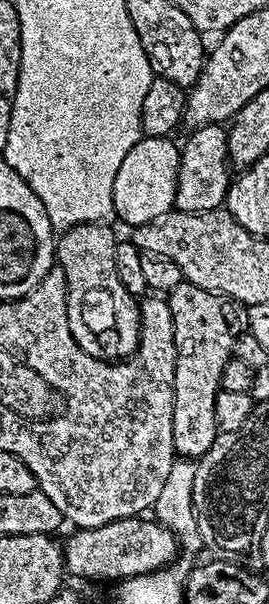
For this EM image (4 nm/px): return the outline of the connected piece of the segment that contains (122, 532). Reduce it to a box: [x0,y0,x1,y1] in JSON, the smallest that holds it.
[61,517,175,579]

